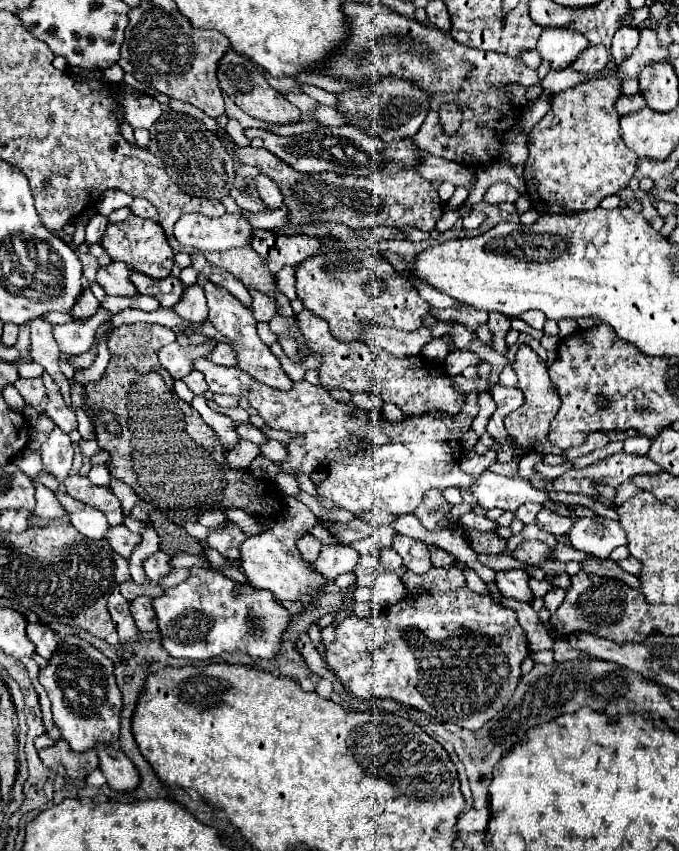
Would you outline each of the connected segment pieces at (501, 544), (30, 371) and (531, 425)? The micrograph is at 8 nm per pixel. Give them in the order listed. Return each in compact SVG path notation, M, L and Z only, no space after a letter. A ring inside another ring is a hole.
M466 530L466 538L476 554L502 554L506 550L506 540L496 534Z
M18 362L18 372L22 378L40 378L42 366L36 362Z
M520 346L518 354L516 354L516 360L512 364L514 372L518 374L518 388L524 392L524 406L518 408L516 412L508 414L504 424L506 424L506 430L508 434L514 438L514 442L530 452L548 452L548 454L558 454L558 456L564 456L568 460L576 458L574 450L560 450L556 448L554 444L550 444L548 440L548 428L550 428L550 422L552 418L556 416L558 408L560 408L560 398L556 394L556 388L548 376L548 366L536 356L536 352L530 348L530 346Z

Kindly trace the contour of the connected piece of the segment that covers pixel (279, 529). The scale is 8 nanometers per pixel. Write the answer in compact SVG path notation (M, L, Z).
M285 497L284 516L280 516L272 530L266 530L258 536L246 538L240 546L242 570L248 582L254 588L270 590L278 600L300 600L302 596L314 594L318 588L330 588L328 582L320 574L316 574L308 562L296 552L296 538L304 536L316 524L316 516L308 506L304 506L298 498Z

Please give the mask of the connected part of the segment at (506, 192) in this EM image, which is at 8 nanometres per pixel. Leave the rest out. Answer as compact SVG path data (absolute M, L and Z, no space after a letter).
M494 184L486 190L484 194L484 202L486 204L502 204L502 202L516 202L520 198L520 192L516 188L512 188L510 184Z

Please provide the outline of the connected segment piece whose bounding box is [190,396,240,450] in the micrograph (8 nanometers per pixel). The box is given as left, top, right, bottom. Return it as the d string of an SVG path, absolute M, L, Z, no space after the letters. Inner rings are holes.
M196 396L190 403L191 406L198 411L202 419L214 430L219 442L227 450L233 448L233 444L237 444L240 440L235 431L236 422L230 417L221 413L216 413L206 403L203 396Z

